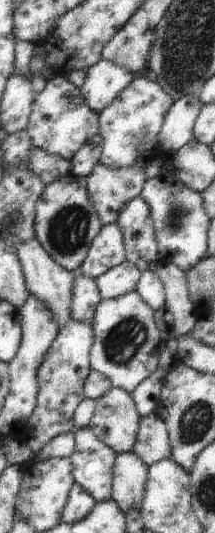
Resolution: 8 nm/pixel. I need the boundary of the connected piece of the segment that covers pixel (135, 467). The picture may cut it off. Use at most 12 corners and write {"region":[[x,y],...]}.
{"region":[[117,453],[111,498],[141,513],[147,465]]}

